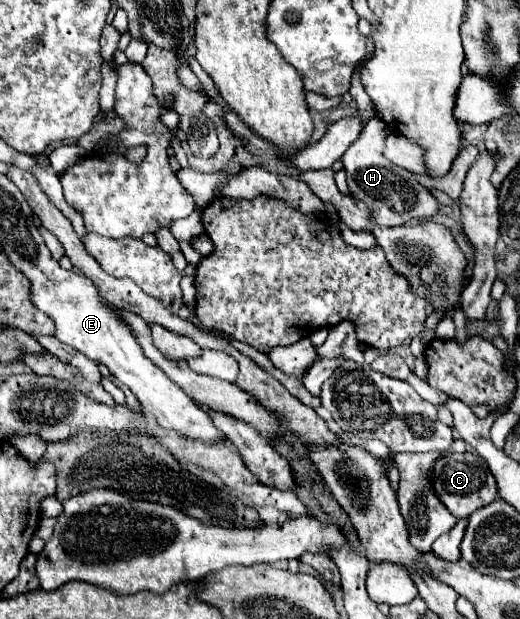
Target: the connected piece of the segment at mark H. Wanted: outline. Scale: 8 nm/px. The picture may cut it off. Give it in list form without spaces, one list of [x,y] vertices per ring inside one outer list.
[[[379,118],[369,120],[365,130],[361,132],[361,138],[357,138],[357,142],[353,142],[353,146],[349,146],[349,150],[343,154],[343,166],[347,170],[347,184],[351,196],[365,202],[371,220],[381,226],[401,226],[417,218],[437,214],[439,204],[433,194],[425,186],[421,186],[411,172],[391,164],[383,156],[387,138],[385,130],[387,126]]]

